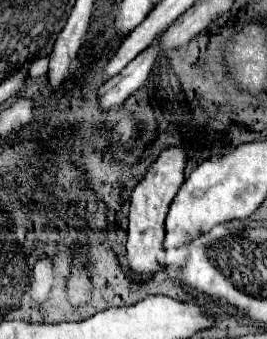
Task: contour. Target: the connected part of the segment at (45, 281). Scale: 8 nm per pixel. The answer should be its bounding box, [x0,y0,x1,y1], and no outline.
[29,257,55,305]

